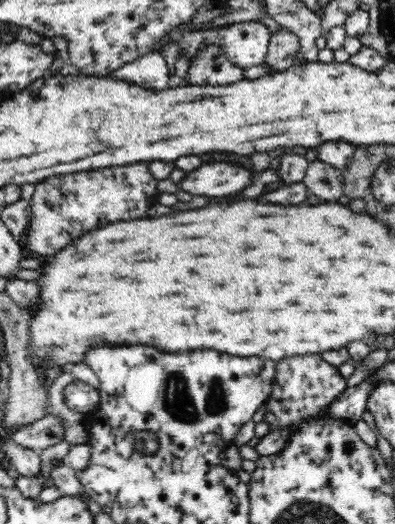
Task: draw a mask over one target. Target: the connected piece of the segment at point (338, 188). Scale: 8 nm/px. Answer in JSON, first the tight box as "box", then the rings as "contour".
{"box":[302,158,343,202],"contour":[[[318,158],[309,162],[302,183],[308,194],[314,194],[322,202],[334,202],[343,195],[342,171]]]}

